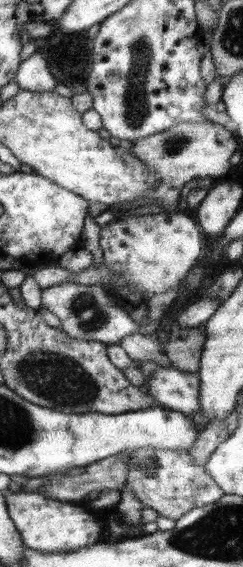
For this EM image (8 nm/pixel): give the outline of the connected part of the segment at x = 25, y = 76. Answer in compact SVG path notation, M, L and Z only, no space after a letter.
M34 53L18 67L16 83L21 90L46 92L55 89L58 80L41 53Z

